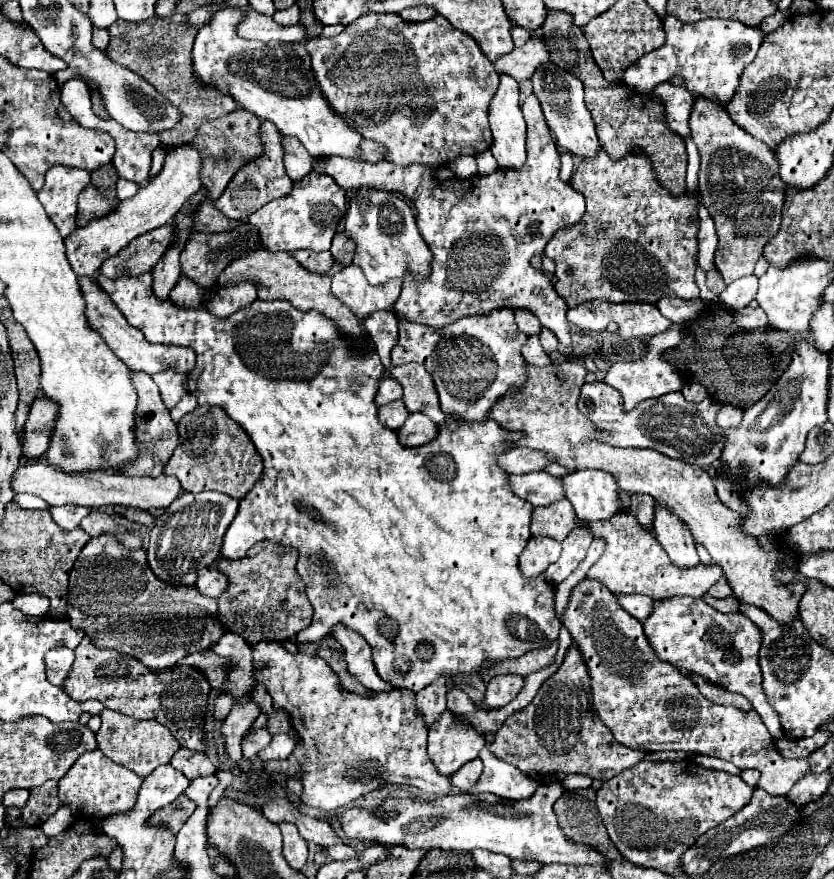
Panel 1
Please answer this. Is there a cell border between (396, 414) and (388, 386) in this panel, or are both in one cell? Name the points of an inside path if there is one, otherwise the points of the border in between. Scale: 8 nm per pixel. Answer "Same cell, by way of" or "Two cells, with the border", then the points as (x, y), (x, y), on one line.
Two cells, with the border (379, 408), (383, 407), (384, 405), (387, 405), (388, 403), (392, 403), (392, 401), (397, 401), (398, 399), (402, 398)

